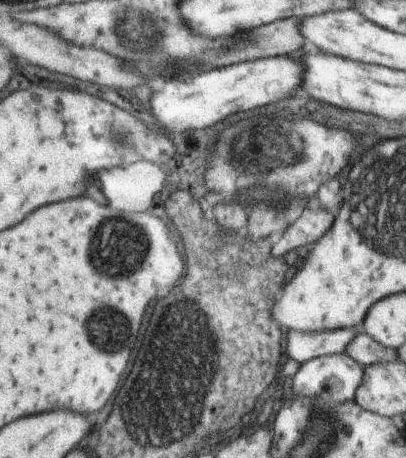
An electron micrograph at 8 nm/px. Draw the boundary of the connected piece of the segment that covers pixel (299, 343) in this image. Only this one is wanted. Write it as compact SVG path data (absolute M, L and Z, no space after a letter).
M363 324L348 329L321 332L289 329L287 354L290 359L304 363L320 356L345 353L347 345L362 332L362 328Z

